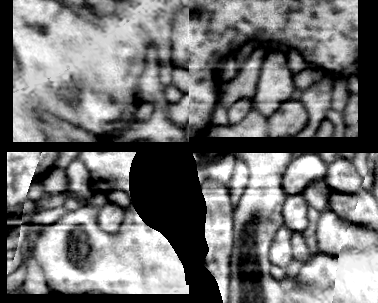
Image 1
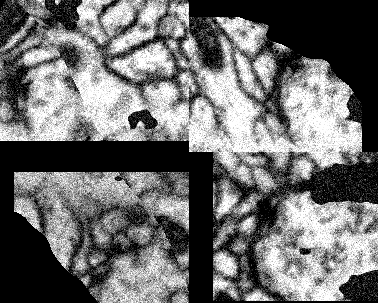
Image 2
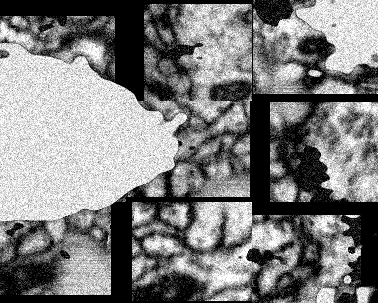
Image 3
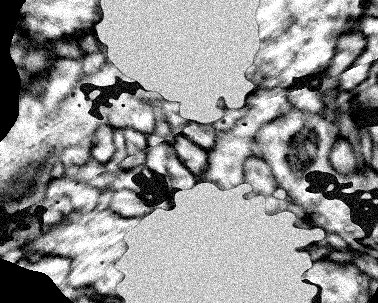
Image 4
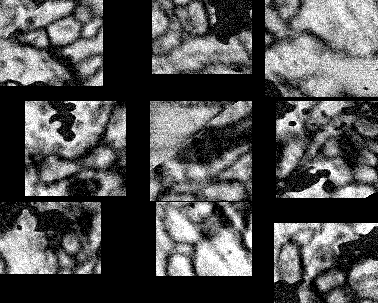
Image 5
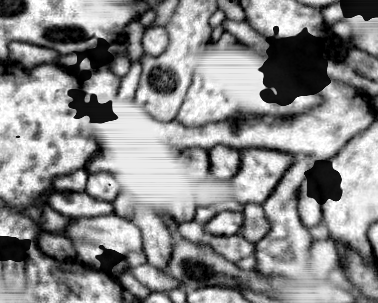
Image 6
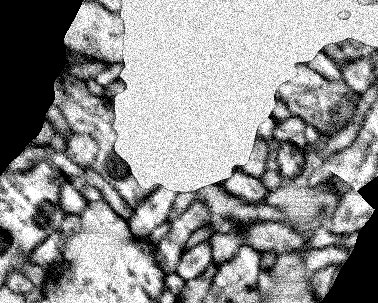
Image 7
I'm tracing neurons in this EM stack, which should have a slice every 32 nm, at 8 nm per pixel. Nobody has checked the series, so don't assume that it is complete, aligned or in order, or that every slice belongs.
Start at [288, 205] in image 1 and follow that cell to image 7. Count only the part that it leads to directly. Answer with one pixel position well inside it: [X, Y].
[291, 158]

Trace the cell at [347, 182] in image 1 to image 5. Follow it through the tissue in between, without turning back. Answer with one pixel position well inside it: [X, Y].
[195, 22]

